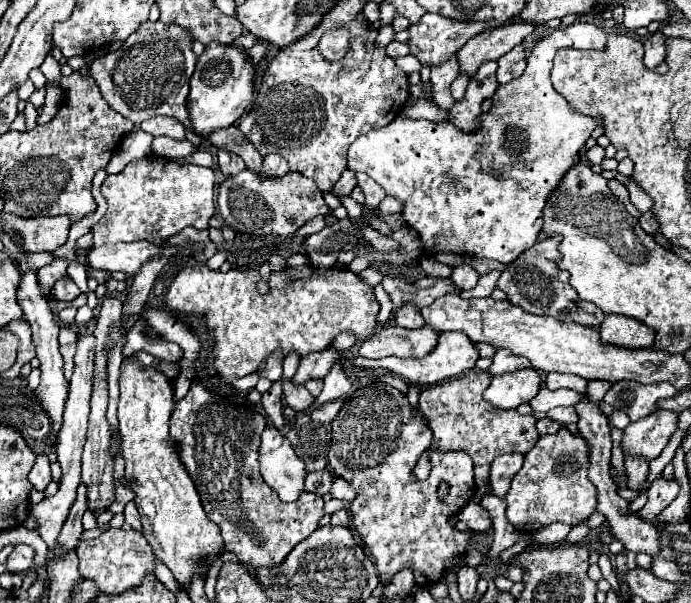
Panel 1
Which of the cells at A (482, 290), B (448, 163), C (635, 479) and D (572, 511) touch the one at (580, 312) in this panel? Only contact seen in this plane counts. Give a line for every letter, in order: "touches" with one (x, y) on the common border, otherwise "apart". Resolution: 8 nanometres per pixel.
A: touches (497, 280)
B: touches (524, 251)
C: apart
D: apart

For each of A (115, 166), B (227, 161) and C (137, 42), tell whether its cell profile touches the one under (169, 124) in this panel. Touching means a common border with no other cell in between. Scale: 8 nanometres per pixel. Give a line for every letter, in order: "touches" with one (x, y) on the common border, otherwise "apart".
A: touches (147, 132)
B: apart
C: touches (164, 115)

